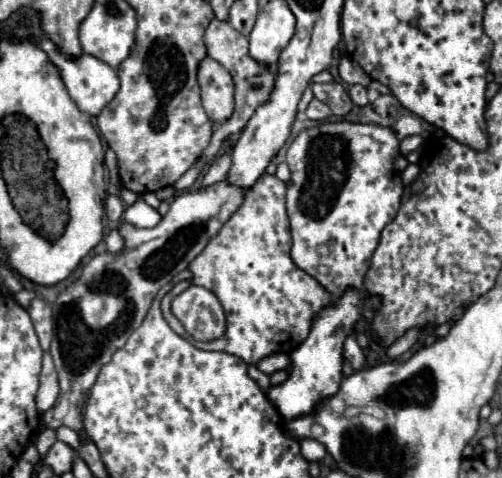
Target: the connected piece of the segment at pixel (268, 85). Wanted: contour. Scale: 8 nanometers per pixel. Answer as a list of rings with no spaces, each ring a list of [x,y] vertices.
[[[212,18],[212,22],[208,24],[208,28],[206,28],[206,32],[204,32],[204,44],[206,44],[208,56],[214,58],[216,62],[220,62],[220,64],[232,74],[232,78],[234,78],[234,90],[236,90],[236,94],[234,94],[236,106],[234,106],[234,112],[232,112],[230,118],[226,118],[224,122],[214,124],[214,134],[212,134],[212,140],[210,140],[210,144],[208,144],[208,148],[204,150],[204,156],[172,186],[176,192],[184,192],[186,188],[190,188],[190,186],[196,182],[196,178],[198,178],[200,172],[202,172],[202,168],[204,168],[208,162],[212,162],[212,160],[220,154],[224,138],[228,138],[228,136],[240,132],[240,130],[248,124],[248,120],[252,118],[254,110],[256,110],[260,104],[264,104],[264,102],[268,100],[268,96],[270,96],[270,92],[272,92],[272,88],[274,88],[274,76],[272,76],[272,70],[274,70],[274,68],[266,68],[266,66],[260,66],[258,62],[254,62],[254,60],[250,58],[250,54],[248,54],[248,38],[242,36],[238,30],[234,30],[228,22],[220,22],[218,18]]]

